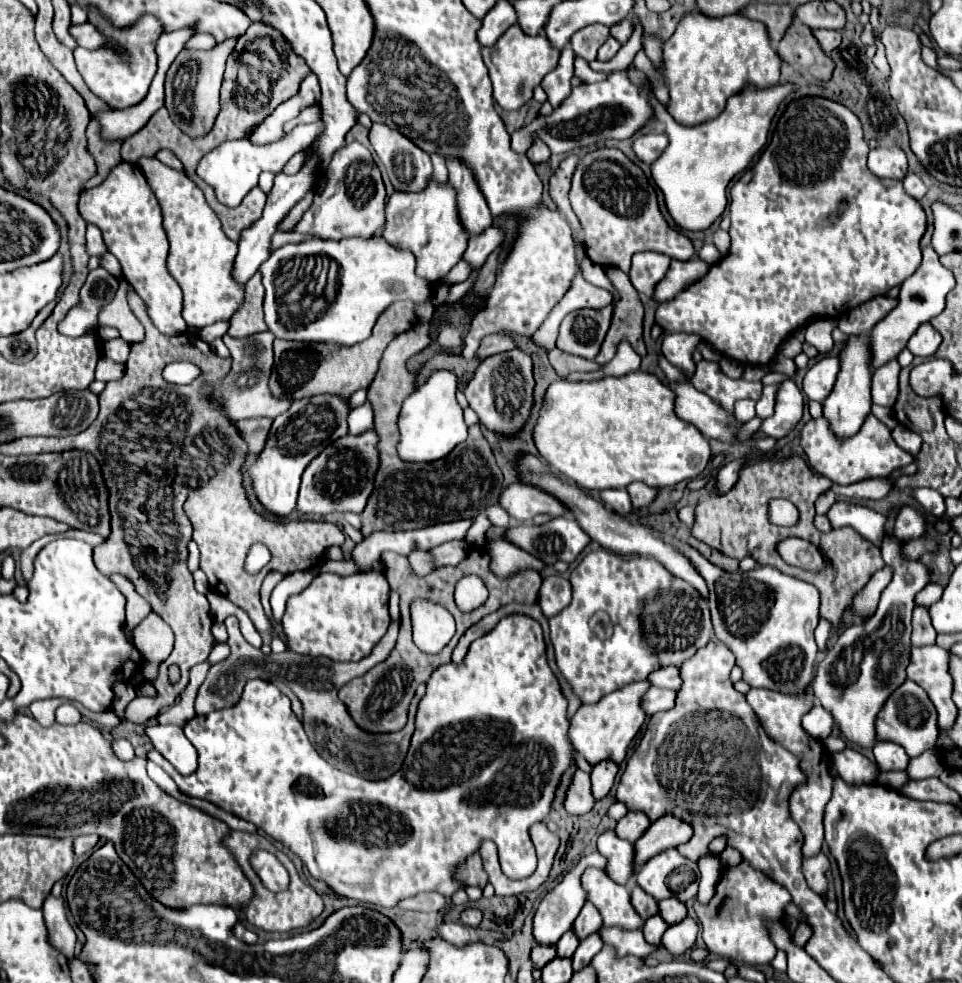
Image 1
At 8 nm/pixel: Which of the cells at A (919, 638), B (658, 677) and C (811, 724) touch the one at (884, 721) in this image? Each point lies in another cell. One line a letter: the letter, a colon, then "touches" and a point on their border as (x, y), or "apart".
A: apart
B: apart
C: apart

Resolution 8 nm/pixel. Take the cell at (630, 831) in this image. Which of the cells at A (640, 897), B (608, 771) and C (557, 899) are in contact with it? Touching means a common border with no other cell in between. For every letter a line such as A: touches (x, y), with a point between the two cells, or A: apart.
A: apart
B: apart
C: apart

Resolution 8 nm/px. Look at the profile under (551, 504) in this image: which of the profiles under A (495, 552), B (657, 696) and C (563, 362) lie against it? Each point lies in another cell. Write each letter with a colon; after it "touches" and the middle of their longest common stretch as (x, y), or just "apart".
A: apart
B: apart
C: apart

